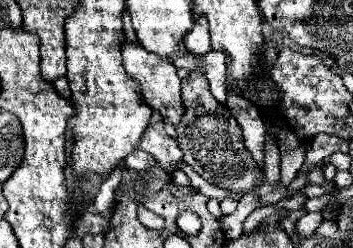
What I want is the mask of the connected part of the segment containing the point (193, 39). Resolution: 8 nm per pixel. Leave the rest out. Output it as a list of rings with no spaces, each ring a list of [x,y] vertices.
[[[200,20],[194,22],[192,32],[186,34],[184,48],[186,48],[186,52],[196,54],[196,56],[202,56],[202,54],[206,54],[210,50],[210,34],[208,34],[206,22],[200,22]]]

